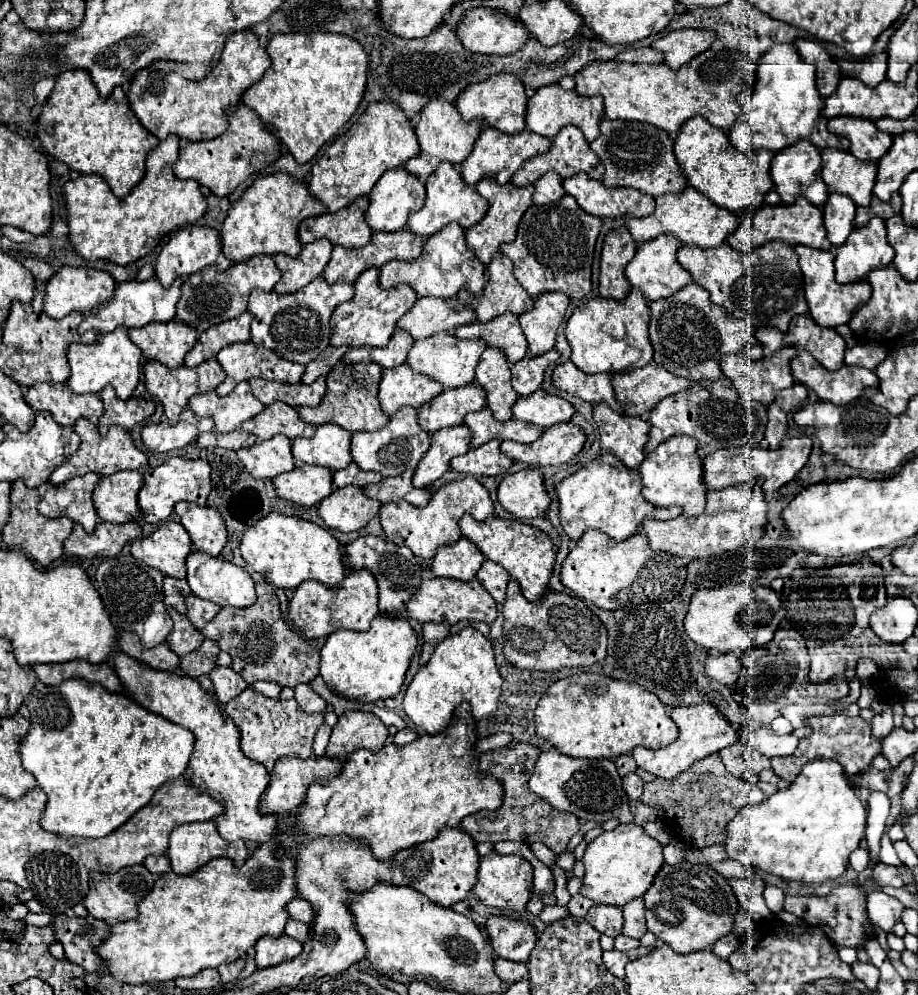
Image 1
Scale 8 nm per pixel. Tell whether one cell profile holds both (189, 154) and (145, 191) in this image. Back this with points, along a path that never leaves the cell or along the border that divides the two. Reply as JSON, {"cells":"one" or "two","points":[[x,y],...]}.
{"cells":"two","points":[[182,140],[179,158],[173,167],[174,174],[181,179],[196,180],[203,189]]}

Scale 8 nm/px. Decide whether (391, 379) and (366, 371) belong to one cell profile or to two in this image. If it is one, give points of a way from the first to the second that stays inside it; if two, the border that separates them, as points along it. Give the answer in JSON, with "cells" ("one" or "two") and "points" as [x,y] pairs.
{"cells":"two","points":[[383,369],[380,378],[377,399],[380,405],[380,410],[382,410],[382,412],[384,412],[384,414],[387,414],[389,417]]}

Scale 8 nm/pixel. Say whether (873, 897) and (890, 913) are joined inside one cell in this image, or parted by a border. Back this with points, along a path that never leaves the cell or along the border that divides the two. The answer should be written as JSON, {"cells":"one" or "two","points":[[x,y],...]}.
{"cells":"one","points":[[881,906]]}

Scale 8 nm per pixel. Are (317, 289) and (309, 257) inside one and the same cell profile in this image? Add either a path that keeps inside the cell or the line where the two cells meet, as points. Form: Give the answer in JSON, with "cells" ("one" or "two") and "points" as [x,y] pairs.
{"cells":"two","points":[[273,291],[276,291],[278,294],[291,294],[300,290],[300,288],[309,284],[312,280],[323,277]]}

